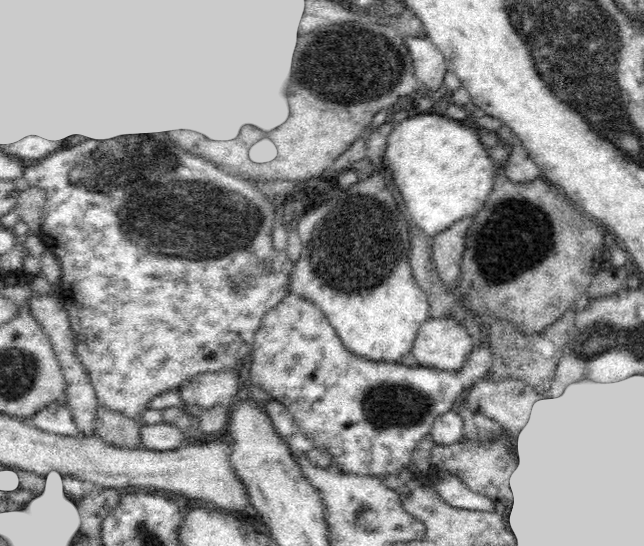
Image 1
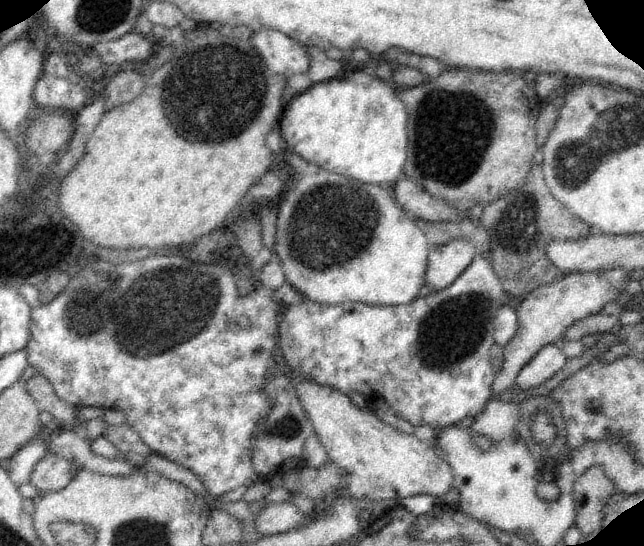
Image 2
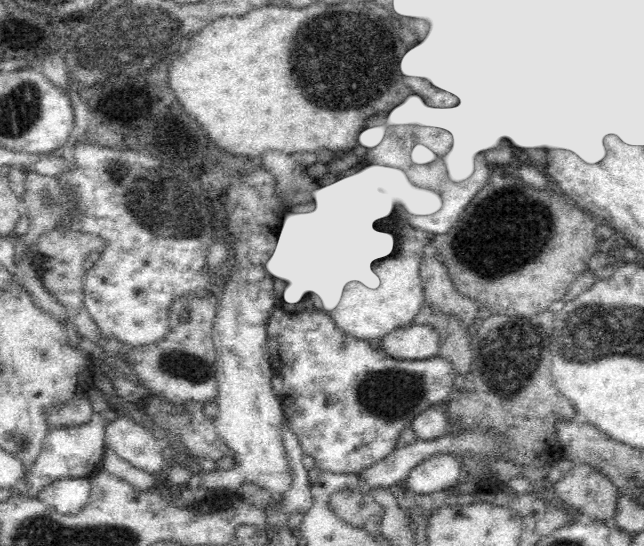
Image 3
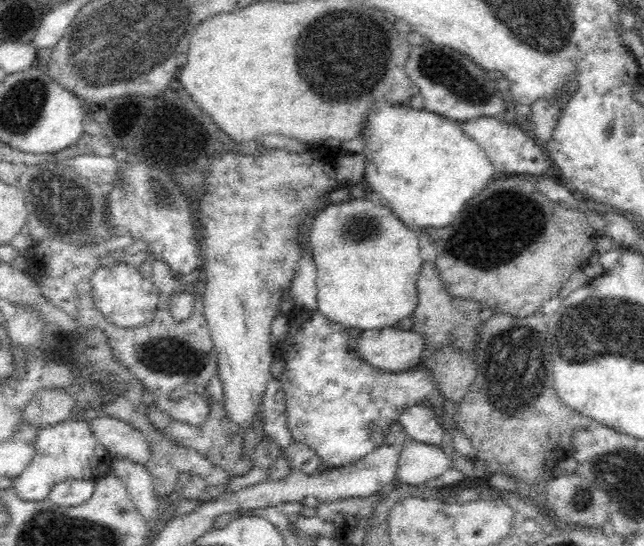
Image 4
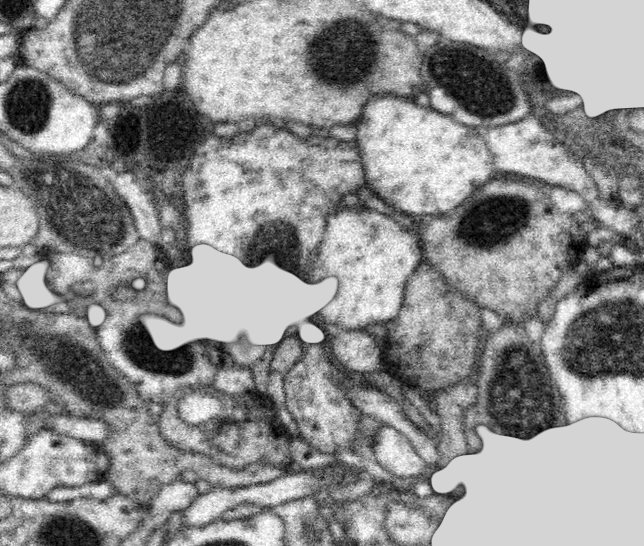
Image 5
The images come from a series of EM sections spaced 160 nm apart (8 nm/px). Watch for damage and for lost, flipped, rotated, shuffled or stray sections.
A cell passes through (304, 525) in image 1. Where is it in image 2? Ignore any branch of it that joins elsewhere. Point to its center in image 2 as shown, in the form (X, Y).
(385, 463)

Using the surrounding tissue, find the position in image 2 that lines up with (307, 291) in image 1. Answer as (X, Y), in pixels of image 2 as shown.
(313, 297)

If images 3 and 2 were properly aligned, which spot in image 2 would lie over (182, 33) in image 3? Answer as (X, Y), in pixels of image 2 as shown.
(66, 164)

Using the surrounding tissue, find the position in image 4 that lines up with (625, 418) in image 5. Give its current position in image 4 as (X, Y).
(619, 399)

